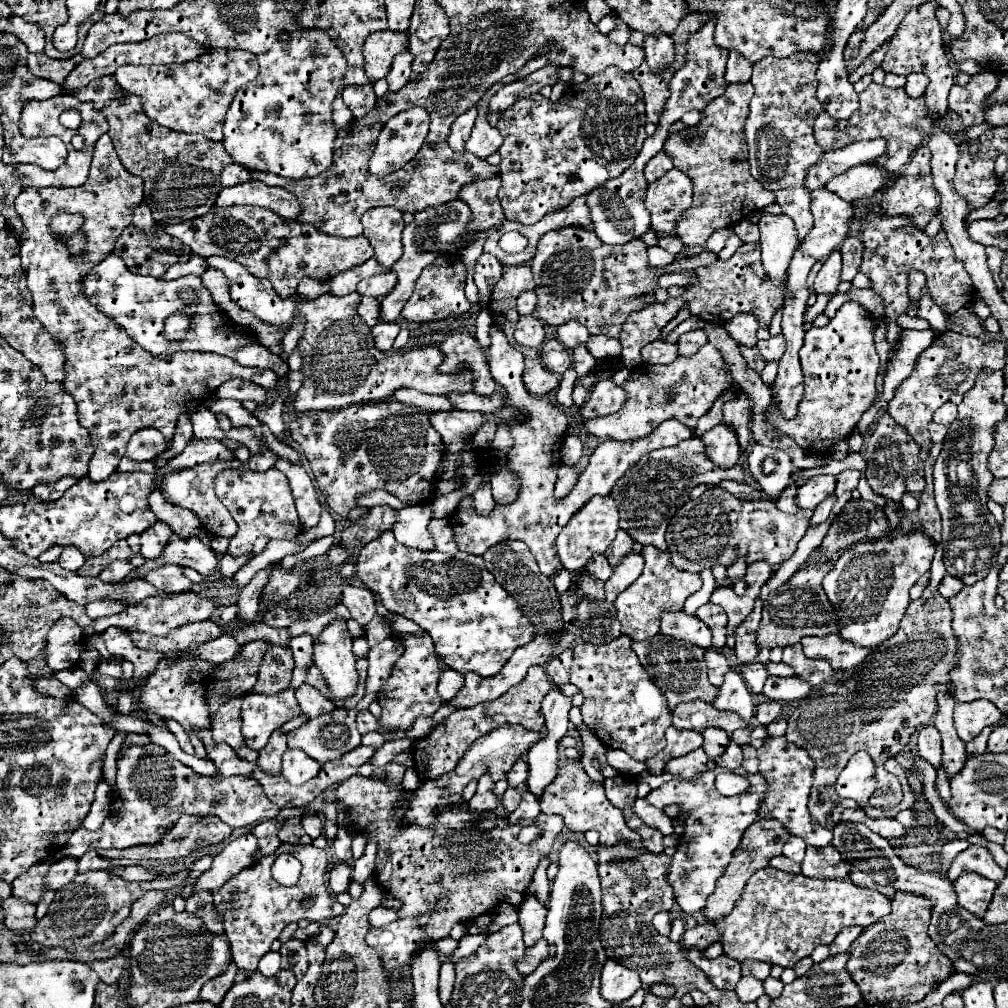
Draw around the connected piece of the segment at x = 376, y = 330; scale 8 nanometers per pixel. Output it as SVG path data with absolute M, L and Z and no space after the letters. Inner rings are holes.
M380 320L374 328L372 328L372 334L374 334L374 342L376 342L376 348L386 352L392 348L396 336L400 332L400 322L396 324L384 324L384 320Z

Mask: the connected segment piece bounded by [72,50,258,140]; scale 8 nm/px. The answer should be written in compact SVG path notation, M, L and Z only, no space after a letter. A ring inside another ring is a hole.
M206 50L200 60L192 64L164 64L164 66L122 66L114 76L100 76L86 88L72 92L78 100L94 102L98 110L106 106L120 86L132 94L138 94L144 102L144 112L160 126L176 132L196 132L210 140L222 140L224 116L236 96L236 92L258 76L258 60L252 52L244 50Z

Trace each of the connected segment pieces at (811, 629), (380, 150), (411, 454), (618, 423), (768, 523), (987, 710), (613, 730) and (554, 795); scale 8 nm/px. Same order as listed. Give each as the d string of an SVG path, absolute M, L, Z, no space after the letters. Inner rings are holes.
M832 560L820 562L820 564L808 564L800 568L790 582L780 586L770 594L770 598L764 602L762 610L762 622L758 628L758 646L760 648L774 648L774 646L790 646L798 644L804 636L828 636L838 634L838 620L836 610L832 608L824 588L822 588L822 576L826 574L826 564L834 564Z
M412 106L410 110L404 110L400 114L396 114L394 118L390 118L390 122L384 124L380 136L378 136L378 142L376 142L376 150L370 158L370 164L368 164L368 170L376 176L386 176L390 172L396 172L400 170L406 162L410 162L416 152L420 150L426 134L428 134L428 124L430 124L430 114L426 108L420 108L420 106Z
M382 402L382 406L374 406L376 418L370 420L368 416L372 416L368 414L368 404L352 404L340 410L300 414L290 424L290 434L310 462L326 506L342 520L348 520L350 510L356 508L358 496L374 490L386 490L410 504L430 502L436 490L444 444L430 420L416 422L412 406L406 408L402 402Z
M712 344L702 346L690 358L678 356L668 366L640 364L638 368L632 370L632 378L624 384L624 390L628 392L628 400L624 408L620 408L610 416L586 420L586 430L600 438L634 440L634 438L648 436L658 424L662 424L668 418L676 418L694 430L698 418L712 408L714 400L730 384L732 384L732 376L726 370L726 362L722 360L720 352Z
M728 494L726 502L706 504L702 496L700 500L688 500L688 504L676 512L666 530L666 544L672 564L690 572L702 572L714 564L728 568L738 558L744 558L746 564L766 560L768 566L778 566L796 552L796 544L806 534L810 518L812 510L786 514L770 500L746 502Z
M974 700L974 702L956 702L954 710L954 724L960 740L970 742L976 738L984 726L996 726L1002 720L1002 712L988 700Z
M622 634L612 642L576 644L570 682L578 686L586 698L580 706L584 724L604 746L620 748L634 760L648 760L664 750L664 732L672 724L672 712L668 710L664 694L638 662L638 656L632 650L632 638Z
M580 764L564 766L554 778L552 786L554 788L548 786L544 796L540 796L540 810L544 814L560 814L570 830L596 830L600 834L600 844L616 844L618 840L628 840L636 848L642 846L640 836L626 826L622 812L608 802L604 788L592 782Z

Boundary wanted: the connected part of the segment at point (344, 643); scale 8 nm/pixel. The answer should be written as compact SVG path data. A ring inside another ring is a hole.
M344 618L330 622L314 640L314 664L322 672L334 702L348 700L356 694L356 656L352 652L352 636L346 630Z

